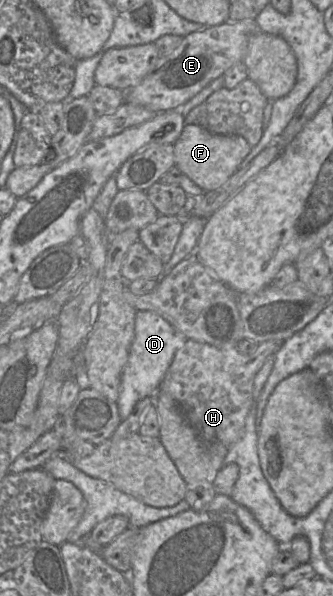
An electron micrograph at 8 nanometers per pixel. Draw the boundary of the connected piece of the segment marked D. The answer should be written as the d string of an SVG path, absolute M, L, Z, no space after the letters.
M137 311L135 316L134 339L130 347L128 361L123 369L120 394L117 403L121 420L126 419L138 401L154 396L173 360L187 337L173 327L159 314L149 311Z

